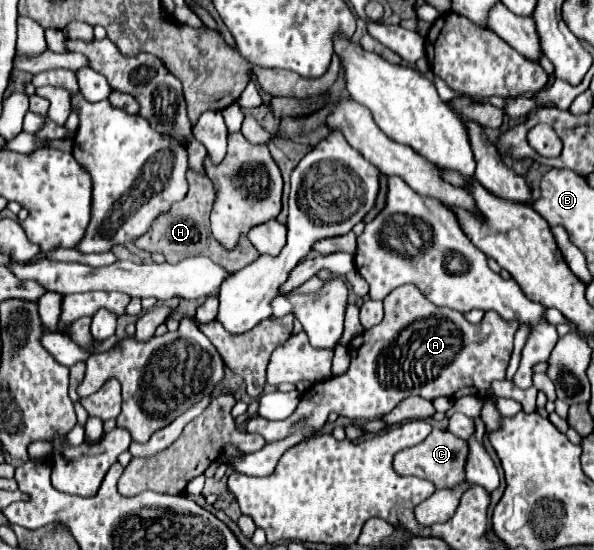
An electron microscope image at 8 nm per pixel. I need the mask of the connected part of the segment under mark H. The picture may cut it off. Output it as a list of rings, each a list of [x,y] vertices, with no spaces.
[[[188,168],[188,186],[190,188],[188,188],[186,198],[176,202],[168,212],[160,214],[152,222],[152,228],[148,228],[148,232],[144,236],[134,240],[134,246],[140,250],[146,250],[150,254],[154,254],[154,252],[164,254],[166,262],[170,262],[170,264],[178,264],[180,260],[190,258],[190,256],[208,256],[212,262],[224,266],[230,272],[238,272],[244,266],[252,264],[260,254],[256,252],[256,248],[250,244],[248,238],[242,238],[236,250],[226,252],[212,236],[208,218],[210,218],[210,210],[212,210],[212,204],[216,198],[216,190],[214,190],[214,184],[208,180],[208,176],[192,172],[192,168]]]

